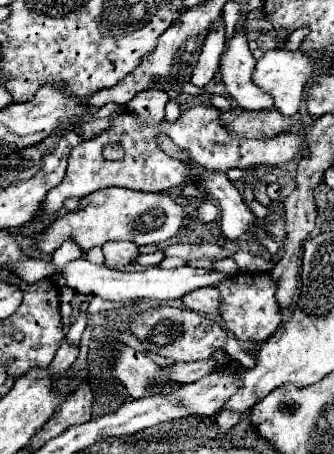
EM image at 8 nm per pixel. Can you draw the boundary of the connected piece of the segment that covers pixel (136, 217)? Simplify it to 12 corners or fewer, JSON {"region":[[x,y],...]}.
{"region":[[95,191],[57,219],[37,247],[71,237],[107,241],[163,243],[183,225],[167,193]]}

